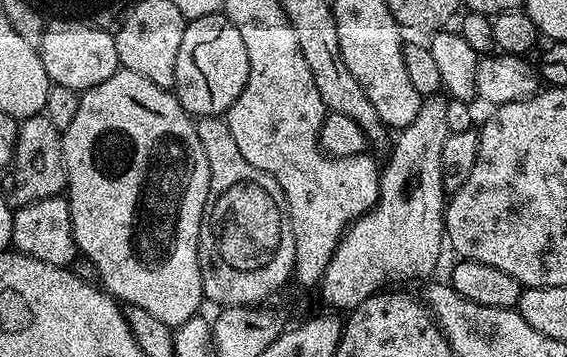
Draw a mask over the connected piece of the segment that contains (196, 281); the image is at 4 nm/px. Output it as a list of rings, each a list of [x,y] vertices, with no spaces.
[[[120,69],[108,77],[108,81],[100,81],[92,89],[81,92],[82,100],[80,109],[76,113],[72,125],[62,132],[62,152],[66,162],[66,191],[70,200],[70,212],[72,213],[72,229],[78,242],[78,250],[83,256],[94,262],[98,270],[101,286],[109,294],[123,304],[140,309],[148,309],[159,321],[164,321],[172,329],[184,325],[189,319],[195,318],[204,304],[202,294],[202,278],[200,277],[200,265],[198,264],[198,234],[202,224],[202,211],[206,208],[208,197],[208,157],[204,157],[202,142],[198,136],[195,120],[187,115],[186,110],[180,105],[177,95],[173,90],[152,85],[148,77],[140,77],[140,73]]]

